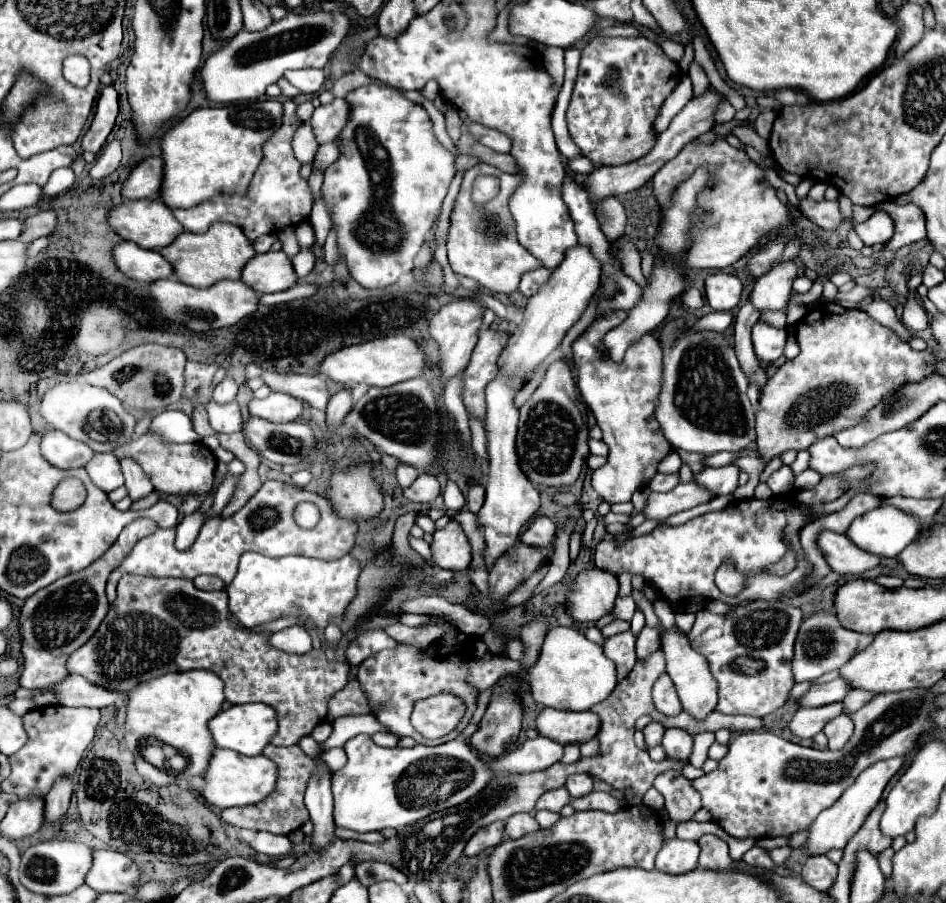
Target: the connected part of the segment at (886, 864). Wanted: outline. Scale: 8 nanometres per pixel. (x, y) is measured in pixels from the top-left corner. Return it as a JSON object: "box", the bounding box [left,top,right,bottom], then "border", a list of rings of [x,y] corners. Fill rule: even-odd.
{"box":[879,848,895,878],"border":[[[887,848],[887,850],[883,850],[883,852],[879,854],[879,864],[881,864],[881,868],[883,868],[885,878],[891,878],[891,858],[893,858],[893,854],[895,854],[893,848]]]}

